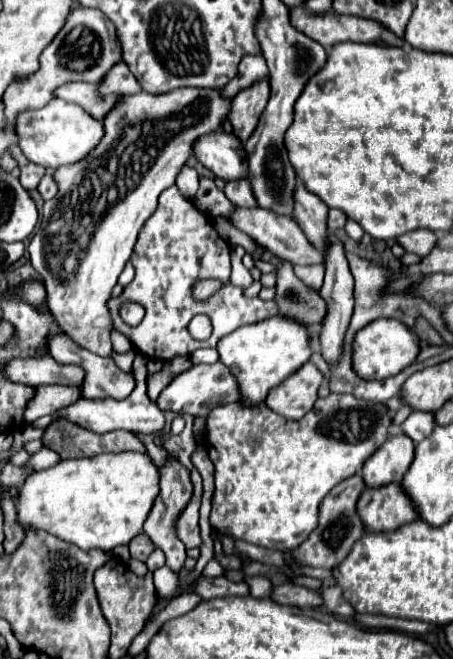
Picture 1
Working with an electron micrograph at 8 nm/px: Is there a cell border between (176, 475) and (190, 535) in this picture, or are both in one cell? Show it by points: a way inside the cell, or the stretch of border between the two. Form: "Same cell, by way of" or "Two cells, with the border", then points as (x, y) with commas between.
Two cells, with the border (187, 548), (182, 543), (182, 540), (179, 540), (177, 524), (182, 511), (186, 509), (193, 495), (190, 472)

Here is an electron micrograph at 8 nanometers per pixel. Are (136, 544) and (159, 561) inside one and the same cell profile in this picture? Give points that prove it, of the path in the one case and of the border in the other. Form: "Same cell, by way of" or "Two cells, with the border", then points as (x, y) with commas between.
Two cells, with the border (145, 562), (148, 559), (148, 557), (153, 553), (153, 551), (157, 548)

